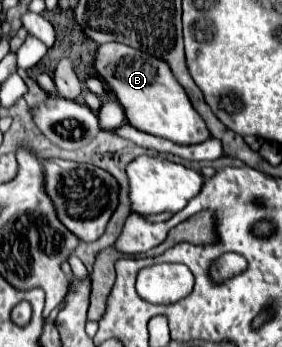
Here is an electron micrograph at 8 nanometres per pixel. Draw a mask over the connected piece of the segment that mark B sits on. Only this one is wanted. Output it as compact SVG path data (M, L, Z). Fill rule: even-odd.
M111 42L99 46L95 56L95 70L123 104L131 126L167 138L175 144L199 144L211 136L205 120L191 106L187 92L181 88L165 60L149 56L131 46Z

